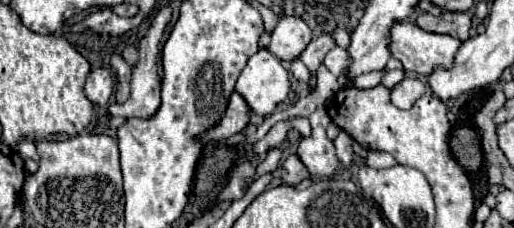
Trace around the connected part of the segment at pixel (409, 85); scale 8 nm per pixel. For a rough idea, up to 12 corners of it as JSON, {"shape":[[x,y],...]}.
{"shape":[[405,77],[391,89],[391,101],[409,109],[427,93],[427,83]]}

